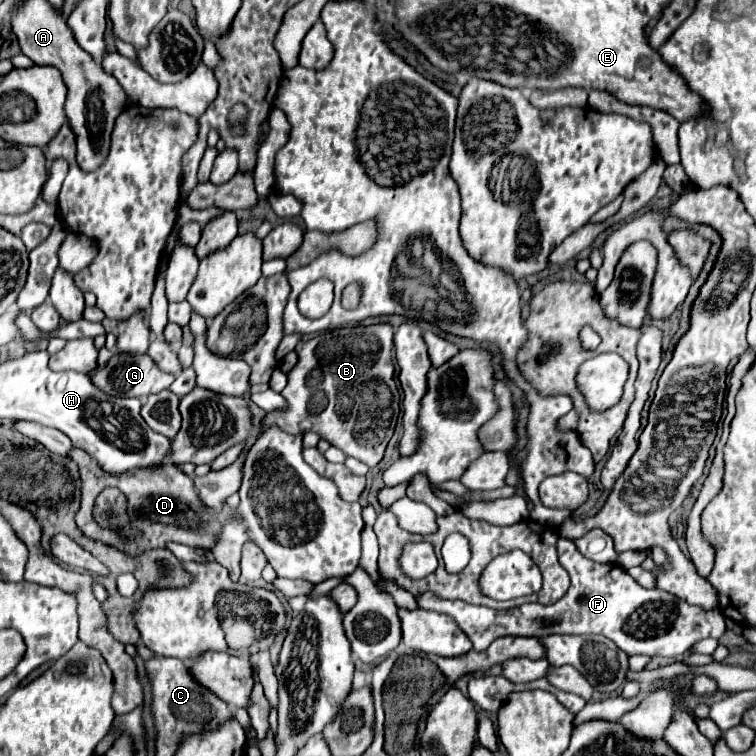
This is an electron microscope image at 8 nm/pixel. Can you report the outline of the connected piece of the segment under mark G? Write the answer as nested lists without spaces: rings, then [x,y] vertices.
[[[112,349],[110,361],[104,367],[96,367],[90,373],[90,379],[96,387],[100,387],[100,391],[114,397],[146,397],[152,393],[160,393],[162,389],[168,389],[174,381],[174,375],[160,371],[148,353],[132,355],[132,353],[120,353],[118,349]]]

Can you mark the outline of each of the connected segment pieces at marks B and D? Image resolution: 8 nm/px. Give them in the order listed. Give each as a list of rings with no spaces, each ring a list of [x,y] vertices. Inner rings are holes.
[[[360,325],[326,331],[310,341],[300,341],[296,347],[298,363],[288,373],[288,385],[280,393],[286,399],[286,411],[270,411],[264,417],[264,427],[276,425],[286,433],[298,433],[300,419],[310,421],[310,431],[316,431],[322,439],[330,441],[334,447],[342,449],[346,455],[360,459],[368,467],[376,467],[386,451],[386,445],[394,433],[398,413],[400,413],[400,395],[394,383],[394,363],[392,363],[392,333],[394,329],[384,325]]]
[[[72,449],[70,459],[74,459],[80,467],[82,503],[76,513],[76,525],[86,537],[102,541],[106,545],[112,545],[112,547],[128,553],[130,557],[138,557],[150,549],[166,547],[168,543],[182,543],[182,545],[188,545],[194,549],[206,549],[206,551],[212,551],[216,547],[216,543],[222,535],[222,519],[200,501],[200,497],[194,489],[192,477],[182,473],[176,465],[166,463],[166,465],[160,465],[160,469],[152,469],[152,471],[132,469],[122,475],[110,475],[110,473],[104,473],[100,469],[100,465],[96,461],[92,461],[92,457],[88,457],[88,453],[84,453],[82,449]],[[104,487],[118,487],[128,497],[128,513],[130,513],[132,525],[136,529],[130,549],[118,545],[120,535],[112,533],[110,527],[98,527],[92,521],[94,499]]]

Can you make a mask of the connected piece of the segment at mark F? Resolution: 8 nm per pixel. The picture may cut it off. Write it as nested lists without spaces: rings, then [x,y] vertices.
[[[558,539],[560,565],[570,573],[572,585],[568,593],[554,605],[522,605],[508,611],[494,611],[488,607],[468,605],[466,601],[450,601],[438,597],[434,591],[426,591],[416,597],[422,609],[448,613],[470,637],[474,649],[486,649],[496,637],[520,635],[520,637],[546,637],[548,633],[584,635],[598,633],[612,639],[626,655],[684,655],[696,641],[714,637],[720,639],[726,631],[724,617],[718,607],[702,609],[680,601],[662,589],[640,587],[620,565],[594,563],[586,559],[572,539]]]

